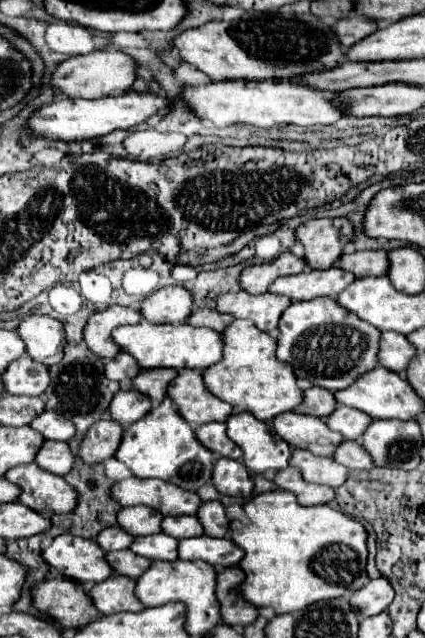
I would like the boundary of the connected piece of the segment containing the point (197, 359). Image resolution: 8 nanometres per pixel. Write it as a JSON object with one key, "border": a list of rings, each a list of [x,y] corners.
{"border":[[[139,322],[133,326],[119,326],[111,332],[113,342],[119,346],[121,352],[131,354],[139,368],[191,368],[191,370],[205,370],[221,360],[223,354],[223,342],[221,334],[217,334],[211,328],[193,328],[189,324],[149,324]]]}

